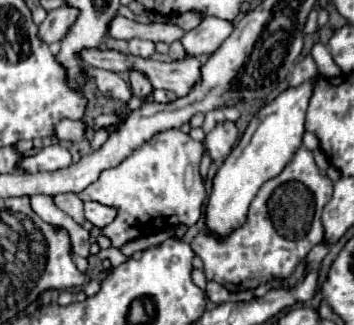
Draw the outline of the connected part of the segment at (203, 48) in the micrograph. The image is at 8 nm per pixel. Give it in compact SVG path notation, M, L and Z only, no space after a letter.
M204 17L200 27L188 31L180 41L188 55L212 55L232 33L232 23L216 17Z

